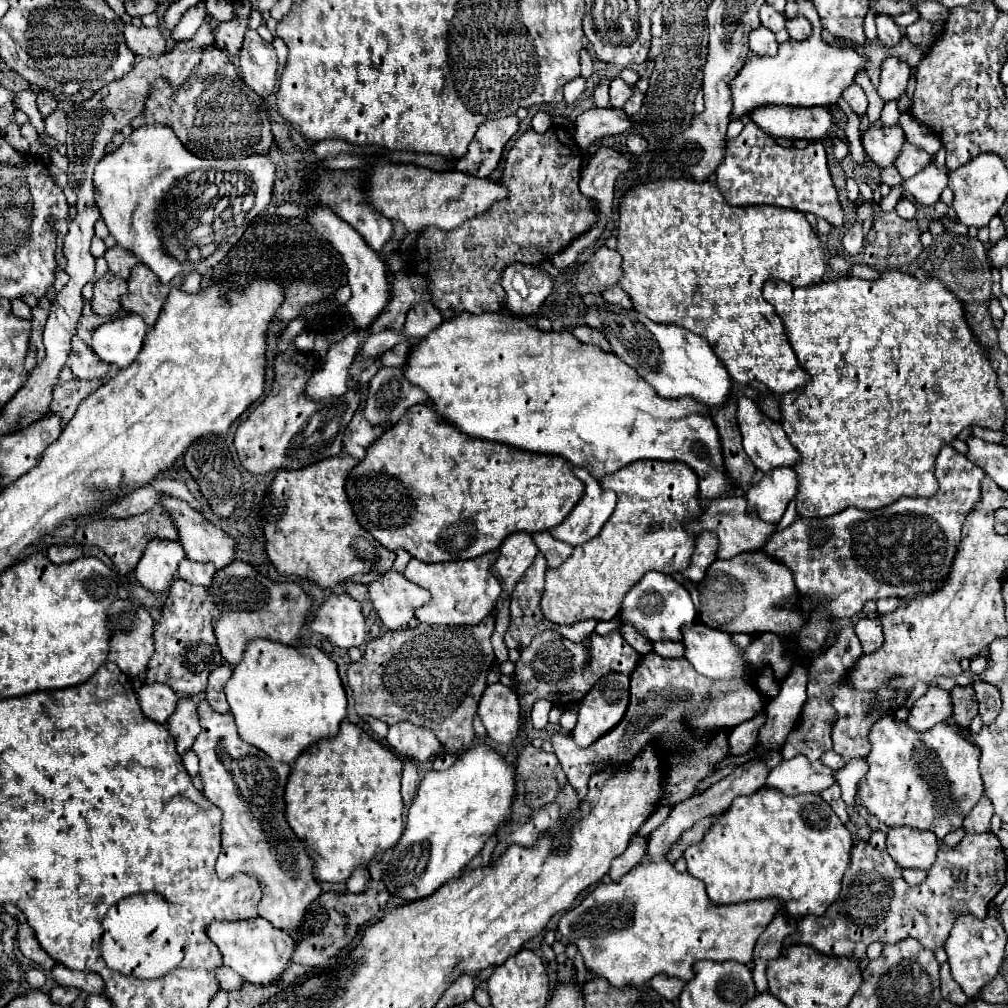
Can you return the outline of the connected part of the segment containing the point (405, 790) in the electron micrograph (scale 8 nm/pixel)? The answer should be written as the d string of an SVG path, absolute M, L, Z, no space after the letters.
M405 760L401 779L401 795L405 804L411 804L417 792L417 766Z

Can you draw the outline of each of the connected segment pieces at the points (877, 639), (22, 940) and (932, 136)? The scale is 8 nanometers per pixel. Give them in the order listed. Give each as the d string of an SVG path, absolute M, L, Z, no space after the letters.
M863 618L855 624L855 634L863 646L863 654L873 654L883 646L883 626L881 620Z
M7 910L7 912L19 922L19 932L17 932L17 938L15 938L15 940L17 940L17 946L19 946L19 950L21 950L21 954L23 954L25 958L33 960L35 964L39 964L43 970L51 970L51 968L55 966L55 962L53 962L53 960L47 956L47 952L39 946L39 942L35 940L35 936L33 936L27 920L23 918L23 914L13 912L13 910Z
M901 114L899 124L903 126L907 140L915 146L919 146L921 150L925 150L927 154L935 154L941 148L941 140L937 138L937 134L929 128L929 126L921 126L919 122L915 122L909 114Z

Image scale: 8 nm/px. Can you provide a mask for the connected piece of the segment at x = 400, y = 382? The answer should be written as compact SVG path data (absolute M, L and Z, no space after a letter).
M383 366L369 382L369 396L363 416L371 424L395 424L407 408L423 402L427 402L427 394L421 392L421 388L409 384L403 368Z

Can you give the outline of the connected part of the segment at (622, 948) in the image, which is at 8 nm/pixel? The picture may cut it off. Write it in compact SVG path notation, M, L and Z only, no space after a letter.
M753 758L721 782L713 784L707 792L679 802L667 822L651 832L647 856L637 868L625 874L621 882L599 884L581 902L581 910L575 908L563 914L559 920L559 934L577 946L591 974L603 976L613 986L623 988L627 984L641 986L661 972L687 982L693 978L693 964L699 960L751 962L759 934L779 912L783 912L783 906L777 900L717 906L709 902L703 884L687 872L677 872L669 862L665 862L665 854L669 852L669 846L697 820L721 814L737 796L753 794L763 788L767 774L769 768Z

